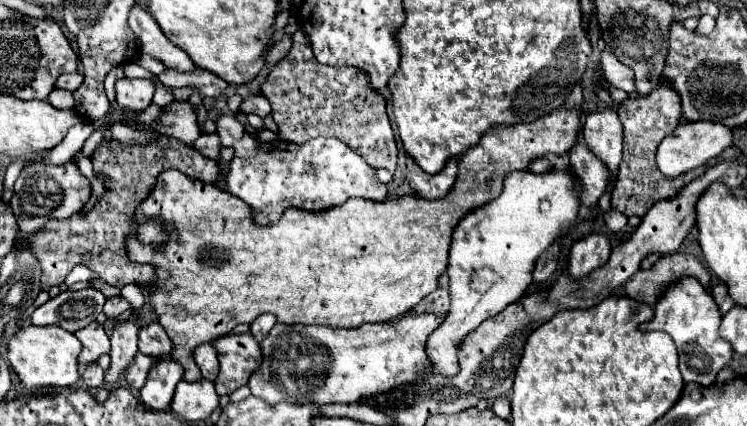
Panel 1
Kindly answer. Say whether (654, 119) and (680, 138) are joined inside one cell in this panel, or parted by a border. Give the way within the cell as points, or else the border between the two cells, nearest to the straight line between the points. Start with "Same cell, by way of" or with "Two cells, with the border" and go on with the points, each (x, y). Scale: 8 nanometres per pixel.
Two cells, with the border (684, 121), (673, 133), (667, 135), (661, 141), (656, 154), (657, 167), (659, 167), (663, 175), (670, 178), (678, 177), (686, 172), (697, 171)

